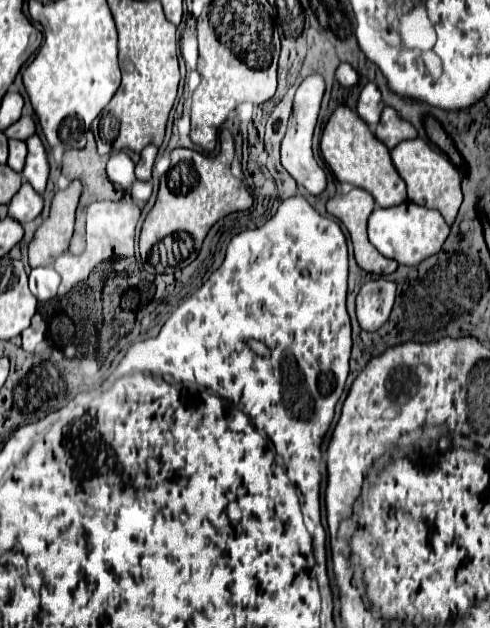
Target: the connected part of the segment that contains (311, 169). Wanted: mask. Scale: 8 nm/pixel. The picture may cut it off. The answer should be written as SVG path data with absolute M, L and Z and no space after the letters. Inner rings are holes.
M310 75L300 83L300 87L296 91L296 97L294 97L292 115L288 119L288 129L286 129L286 135L284 135L282 145L280 145L280 155L282 155L284 169L296 179L298 185L306 187L312 195L320 195L326 189L326 175L324 175L322 167L316 163L316 159L312 155L312 135L314 135L322 95L324 95L324 79L320 75Z

